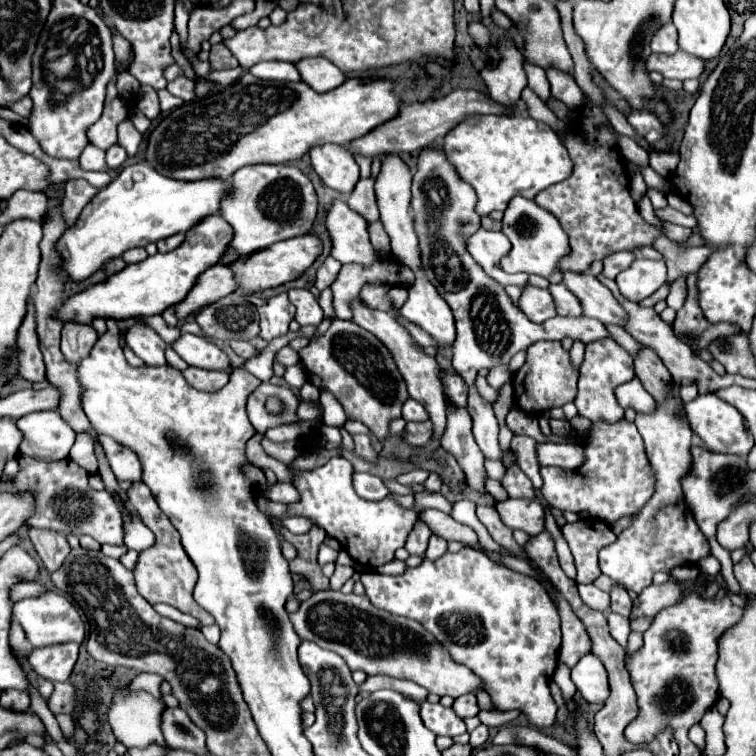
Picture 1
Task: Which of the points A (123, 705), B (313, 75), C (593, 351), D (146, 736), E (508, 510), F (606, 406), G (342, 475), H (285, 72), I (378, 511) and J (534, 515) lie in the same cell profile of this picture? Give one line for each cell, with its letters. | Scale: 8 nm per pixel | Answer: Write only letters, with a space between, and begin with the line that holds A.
A D
B
C F
E J
G I
H

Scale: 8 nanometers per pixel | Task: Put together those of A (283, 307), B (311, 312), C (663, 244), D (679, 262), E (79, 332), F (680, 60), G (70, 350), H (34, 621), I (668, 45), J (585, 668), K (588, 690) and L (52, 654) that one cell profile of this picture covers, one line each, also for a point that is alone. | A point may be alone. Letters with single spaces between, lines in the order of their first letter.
A
B
C D
E G
F
H
I
J K
L

